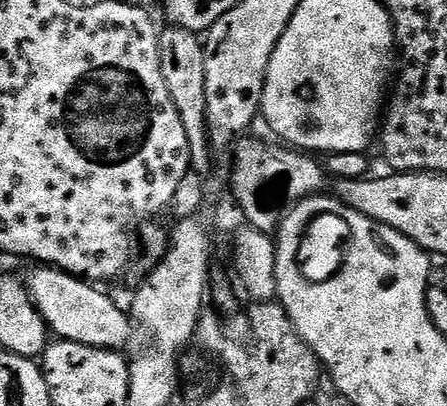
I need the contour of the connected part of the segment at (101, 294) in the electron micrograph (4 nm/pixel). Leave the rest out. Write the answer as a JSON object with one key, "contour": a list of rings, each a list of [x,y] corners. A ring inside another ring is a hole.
{"contour":[[[37,265],[34,268],[29,276],[24,276],[23,282],[46,327],[58,340],[117,351],[132,337],[133,331],[135,335],[130,316],[117,308],[116,301],[105,292],[108,290],[69,275],[57,267]]]}

